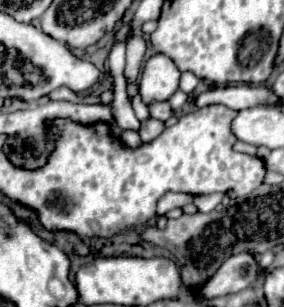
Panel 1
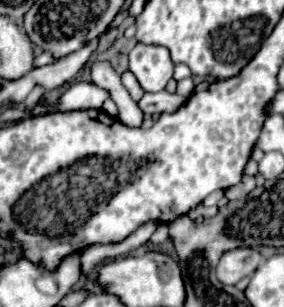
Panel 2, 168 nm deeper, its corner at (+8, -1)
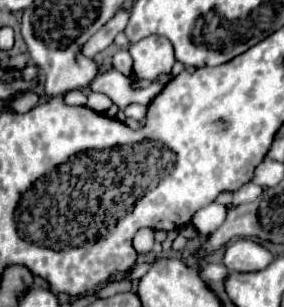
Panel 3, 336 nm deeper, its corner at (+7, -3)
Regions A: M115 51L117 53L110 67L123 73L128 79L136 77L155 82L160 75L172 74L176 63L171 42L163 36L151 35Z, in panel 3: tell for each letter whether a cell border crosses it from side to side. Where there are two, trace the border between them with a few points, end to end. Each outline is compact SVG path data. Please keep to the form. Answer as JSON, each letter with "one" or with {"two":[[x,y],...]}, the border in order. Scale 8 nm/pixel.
{"A":{"two":[[127,48],[132,59],[131,71],[133,76]]}}

